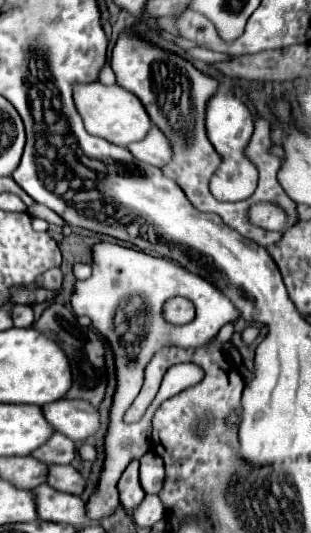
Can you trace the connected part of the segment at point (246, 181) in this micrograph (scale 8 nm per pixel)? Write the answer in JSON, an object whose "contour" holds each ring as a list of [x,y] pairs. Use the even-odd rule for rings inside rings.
{"contour":[[[217,89],[213,93],[213,97],[207,103],[207,111],[205,111],[205,129],[207,129],[207,137],[213,143],[213,147],[217,149],[217,153],[223,157],[223,161],[219,169],[211,178],[211,193],[219,199],[219,201],[241,201],[250,197],[258,183],[258,171],[251,163],[245,163],[245,155],[243,149],[249,143],[251,135],[253,135],[253,117],[249,107],[233,93],[233,91],[225,91],[225,89]]]}

